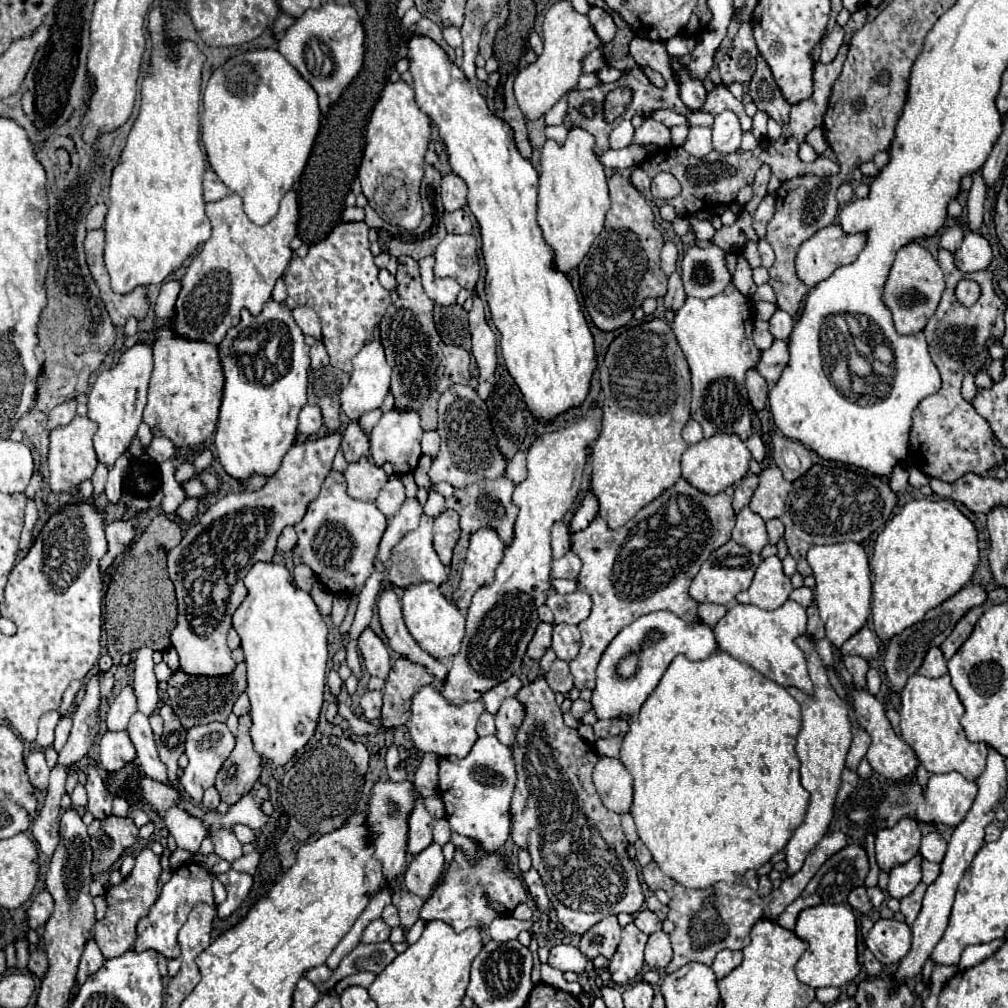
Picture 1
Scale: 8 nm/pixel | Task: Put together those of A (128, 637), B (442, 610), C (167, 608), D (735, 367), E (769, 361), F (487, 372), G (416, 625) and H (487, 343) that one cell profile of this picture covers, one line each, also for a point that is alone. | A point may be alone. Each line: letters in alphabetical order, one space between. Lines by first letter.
A C
B G
D
E
F H

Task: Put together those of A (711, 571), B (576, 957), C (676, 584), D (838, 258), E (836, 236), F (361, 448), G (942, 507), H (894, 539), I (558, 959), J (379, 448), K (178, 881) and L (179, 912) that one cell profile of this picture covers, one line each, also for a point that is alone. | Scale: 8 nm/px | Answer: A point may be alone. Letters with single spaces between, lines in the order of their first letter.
A
B I
C
D E
F
G H
J
K L

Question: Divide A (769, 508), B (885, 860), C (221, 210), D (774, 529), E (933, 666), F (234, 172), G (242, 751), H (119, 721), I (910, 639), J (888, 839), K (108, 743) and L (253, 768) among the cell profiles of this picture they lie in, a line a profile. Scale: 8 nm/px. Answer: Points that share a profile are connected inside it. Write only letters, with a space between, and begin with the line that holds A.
A
B J
C
D
E
F
G L
H
I
K

